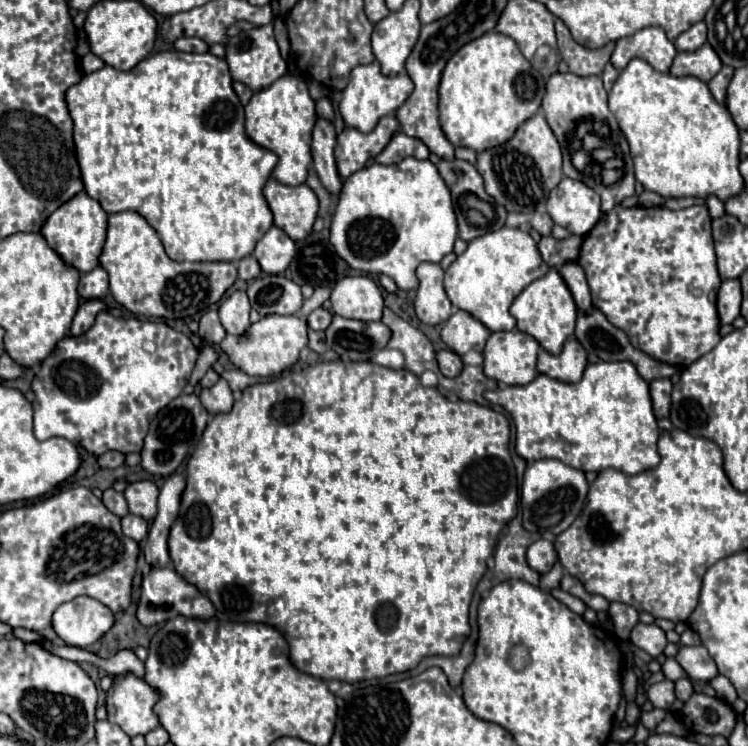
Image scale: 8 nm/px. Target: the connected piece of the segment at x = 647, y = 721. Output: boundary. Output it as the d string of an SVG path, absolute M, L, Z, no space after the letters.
M653 708L651 712L643 712L643 714L641 714L641 724L643 724L647 730L653 730L653 728L663 720L663 716L665 716L665 710Z

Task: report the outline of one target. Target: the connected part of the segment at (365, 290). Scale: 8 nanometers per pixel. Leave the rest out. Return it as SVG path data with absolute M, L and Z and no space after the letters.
M345 276L331 292L333 312L361 322L381 320L383 296L369 276Z

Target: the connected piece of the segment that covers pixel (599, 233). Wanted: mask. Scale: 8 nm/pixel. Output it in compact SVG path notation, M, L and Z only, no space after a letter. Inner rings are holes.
M617 204L613 210L603 214L589 234L585 234L575 262L585 270L593 306L599 308L613 326L627 332L637 350L651 358L663 364L687 368L713 350L721 340L721 322L715 308L721 278L715 264L711 216L707 206L669 210L665 206L625 208Z

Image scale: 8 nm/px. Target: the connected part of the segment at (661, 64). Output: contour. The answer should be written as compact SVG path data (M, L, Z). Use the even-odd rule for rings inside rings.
M649 26L633 36L621 38L615 46L615 52L611 56L611 64L617 66L617 70L623 70L629 60L641 58L649 62L659 72L669 72L673 58L677 56L677 50L671 40L667 40L665 30L659 26Z

